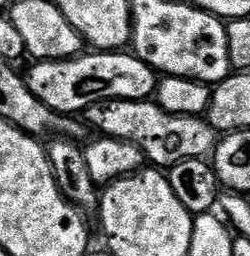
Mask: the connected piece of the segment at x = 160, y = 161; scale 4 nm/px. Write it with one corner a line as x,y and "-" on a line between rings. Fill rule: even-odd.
154,99
101,101
86,109
84,121
91,130
98,129
94,131
101,136
136,143
136,147
144,151
147,162
154,167
169,167
184,159
209,158
216,144
214,128
205,116
172,115
160,108

